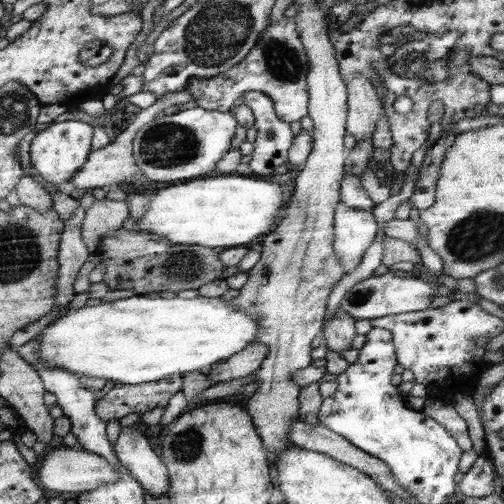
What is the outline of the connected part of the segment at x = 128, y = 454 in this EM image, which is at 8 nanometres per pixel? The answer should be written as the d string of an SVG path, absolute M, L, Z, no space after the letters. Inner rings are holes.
M132 426L122 427L119 437L115 439L114 443L113 450L117 455L117 459L121 461L121 465L131 474L131 477L142 485L145 492L152 496L167 496L171 481L169 468L150 447L146 436Z

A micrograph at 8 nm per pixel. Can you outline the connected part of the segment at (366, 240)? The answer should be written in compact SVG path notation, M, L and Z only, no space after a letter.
M340 202L334 213L336 238L333 247L341 257L346 275L358 268L364 252L374 242L378 226L372 211L352 209Z

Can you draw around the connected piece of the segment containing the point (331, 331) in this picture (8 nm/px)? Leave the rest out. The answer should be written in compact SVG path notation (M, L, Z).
M338 307L336 312L328 317L324 326L323 336L327 348L338 354L352 348L352 340L357 334L354 328L355 321L356 319L350 313Z

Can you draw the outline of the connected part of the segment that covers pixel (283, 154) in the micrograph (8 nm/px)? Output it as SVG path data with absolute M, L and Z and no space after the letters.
M258 90L246 92L244 104L254 113L254 128L258 132L249 166L256 177L268 178L278 166L288 164L289 150L293 147L294 132L276 113L274 101Z

